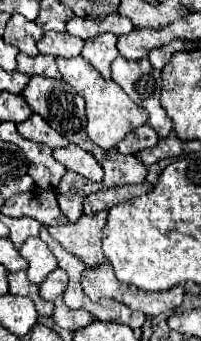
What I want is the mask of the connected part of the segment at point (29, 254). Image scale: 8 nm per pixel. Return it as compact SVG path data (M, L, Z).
M41 238L25 240L25 244L21 246L19 252L29 262L27 276L35 284L41 284L53 272L53 268L57 268L57 260L53 258L51 250L45 246L45 242Z

